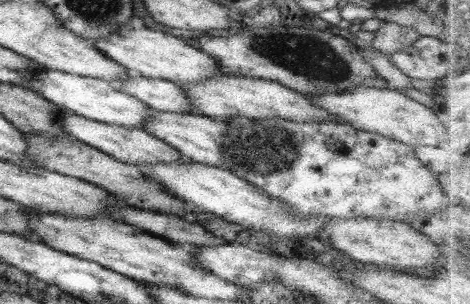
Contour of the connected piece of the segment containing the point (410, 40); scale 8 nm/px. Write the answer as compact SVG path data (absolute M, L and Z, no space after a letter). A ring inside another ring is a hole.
M382 22L374 35L371 41L373 47L387 54L410 47L420 37L415 29L394 22Z

